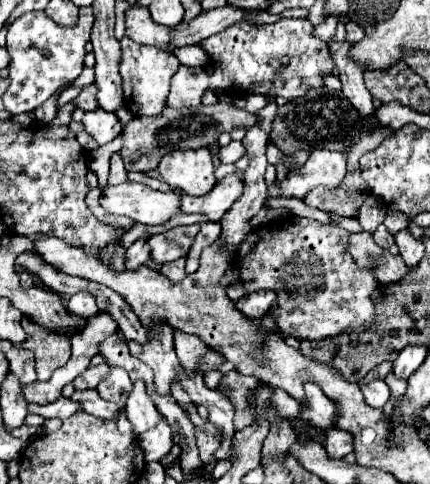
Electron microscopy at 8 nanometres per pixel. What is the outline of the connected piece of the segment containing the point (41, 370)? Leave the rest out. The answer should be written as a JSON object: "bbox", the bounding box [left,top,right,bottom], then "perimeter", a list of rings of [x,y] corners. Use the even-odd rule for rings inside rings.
{"bbox":[21,320,71,380],"perimeter":[[[23,320],[21,324],[27,334],[27,340],[21,346],[35,354],[37,380],[49,380],[51,374],[69,360],[71,340],[67,336],[51,334],[29,320]]]}

